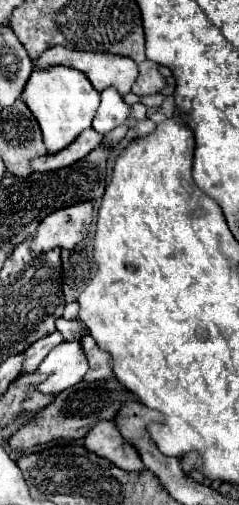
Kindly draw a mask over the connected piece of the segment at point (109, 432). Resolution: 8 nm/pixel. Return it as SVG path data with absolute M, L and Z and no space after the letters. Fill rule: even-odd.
M99 422L87 436L85 446L91 448L91 452L97 452L99 456L111 460L115 466L127 470L127 472L143 472L145 464L135 450L119 432L115 422Z

